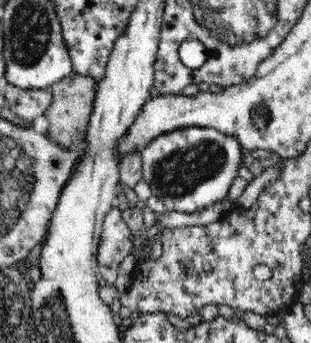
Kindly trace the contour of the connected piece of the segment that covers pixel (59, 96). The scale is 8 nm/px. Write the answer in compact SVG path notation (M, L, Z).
M72 71L65 79L54 83L50 89L52 93L51 105L47 108L46 116L49 121L49 134L55 142L70 146L80 135L85 133L90 115L94 109L97 80L91 75Z

